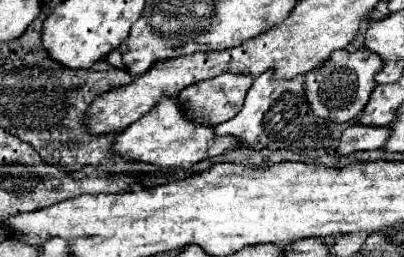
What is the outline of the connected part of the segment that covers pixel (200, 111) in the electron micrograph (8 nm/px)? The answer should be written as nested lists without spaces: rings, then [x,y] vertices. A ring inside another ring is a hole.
[[[223,73],[223,75],[217,75],[213,79],[207,79],[207,81],[201,81],[197,85],[189,85],[185,87],[181,93],[179,93],[179,103],[181,103],[181,109],[185,111],[185,115],[191,119],[191,121],[197,121],[197,123],[203,123],[203,125],[209,125],[209,127],[217,127],[219,123],[225,123],[229,119],[233,119],[239,111],[241,111],[241,105],[243,105],[243,99],[249,91],[253,83],[253,77],[249,75],[233,75],[233,73]]]

